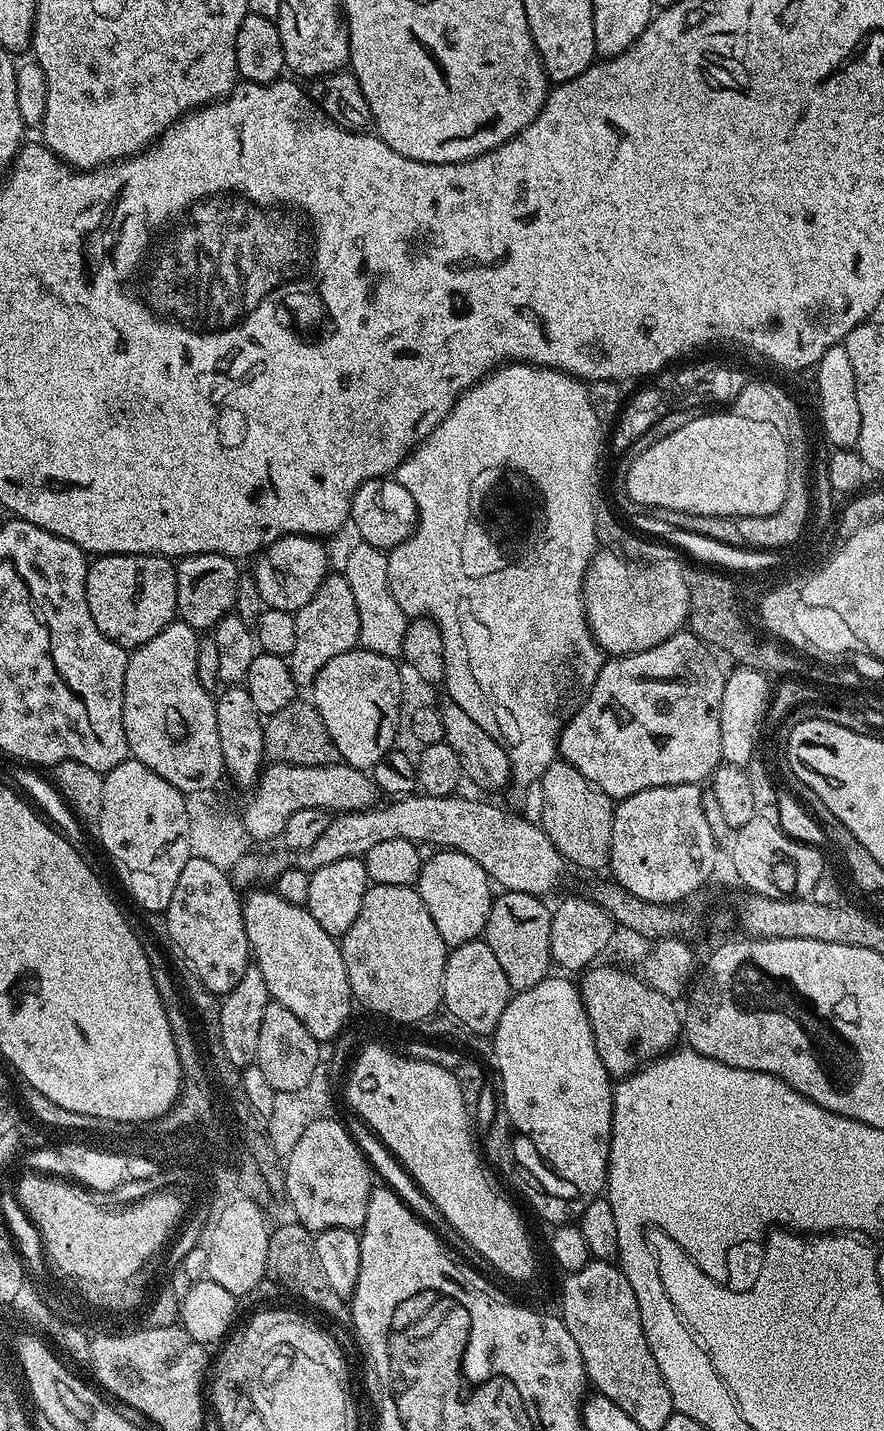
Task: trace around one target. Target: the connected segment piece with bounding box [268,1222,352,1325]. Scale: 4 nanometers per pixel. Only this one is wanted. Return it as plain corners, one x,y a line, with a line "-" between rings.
298,1222
284,1224
281,1228
273,1227
268,1237
268,1272
284,1288
289,1288
296,1296
301,1296
308,1304
313,1304
320,1312
333,1316
340,1324
347,1325
352,1318
349,1301
330,1290
322,1266
318,1266
313,1233
303,1228

